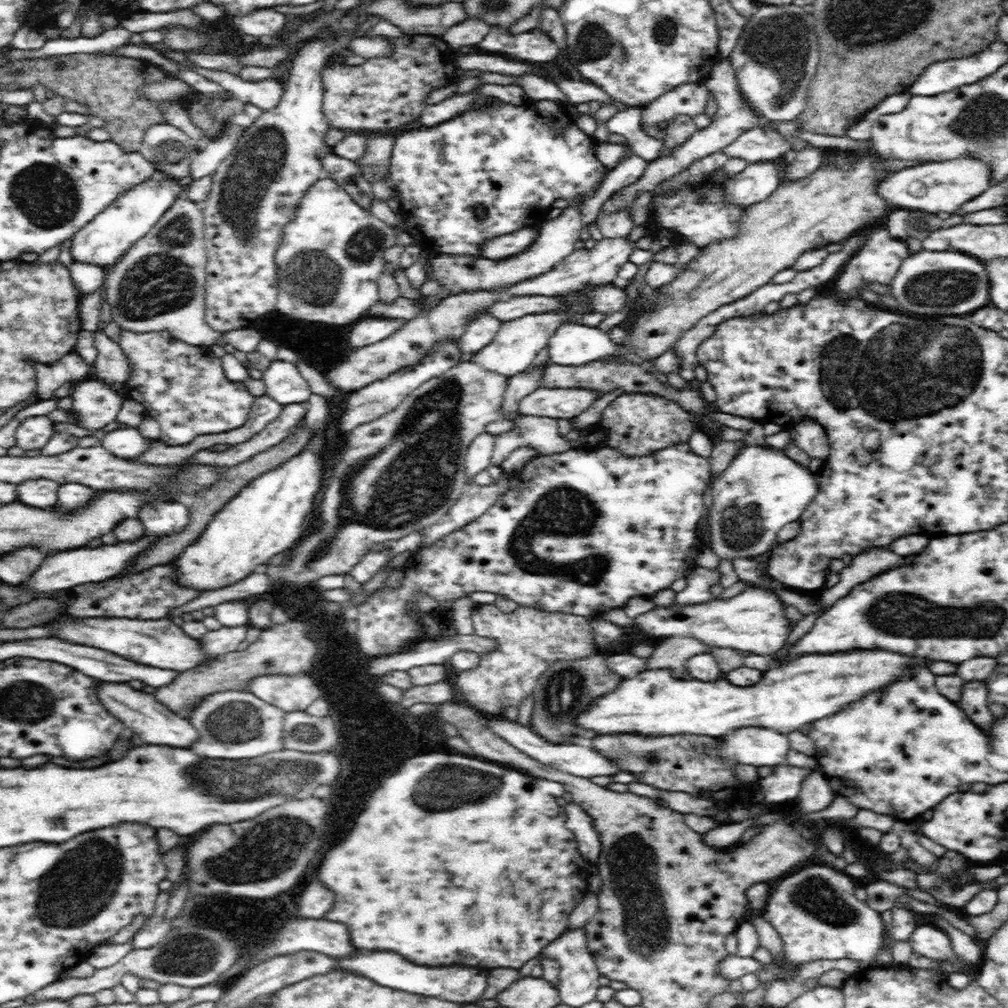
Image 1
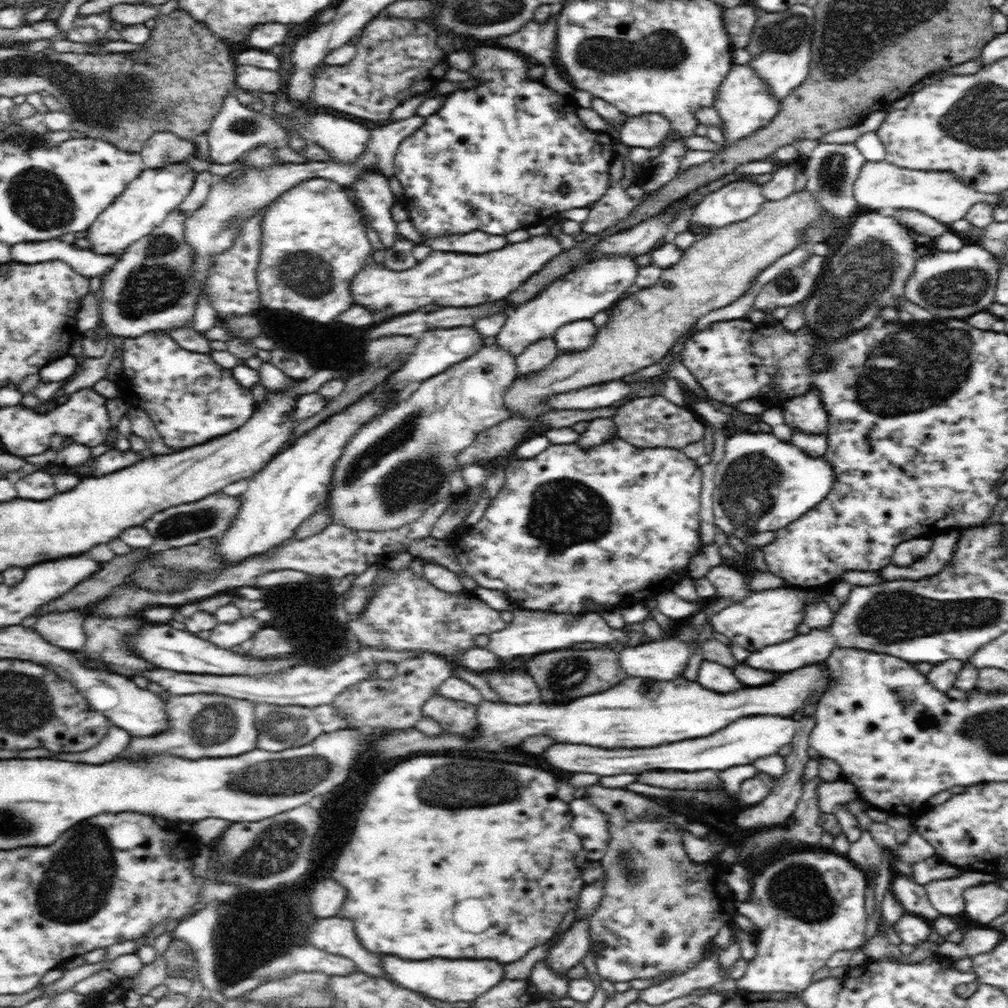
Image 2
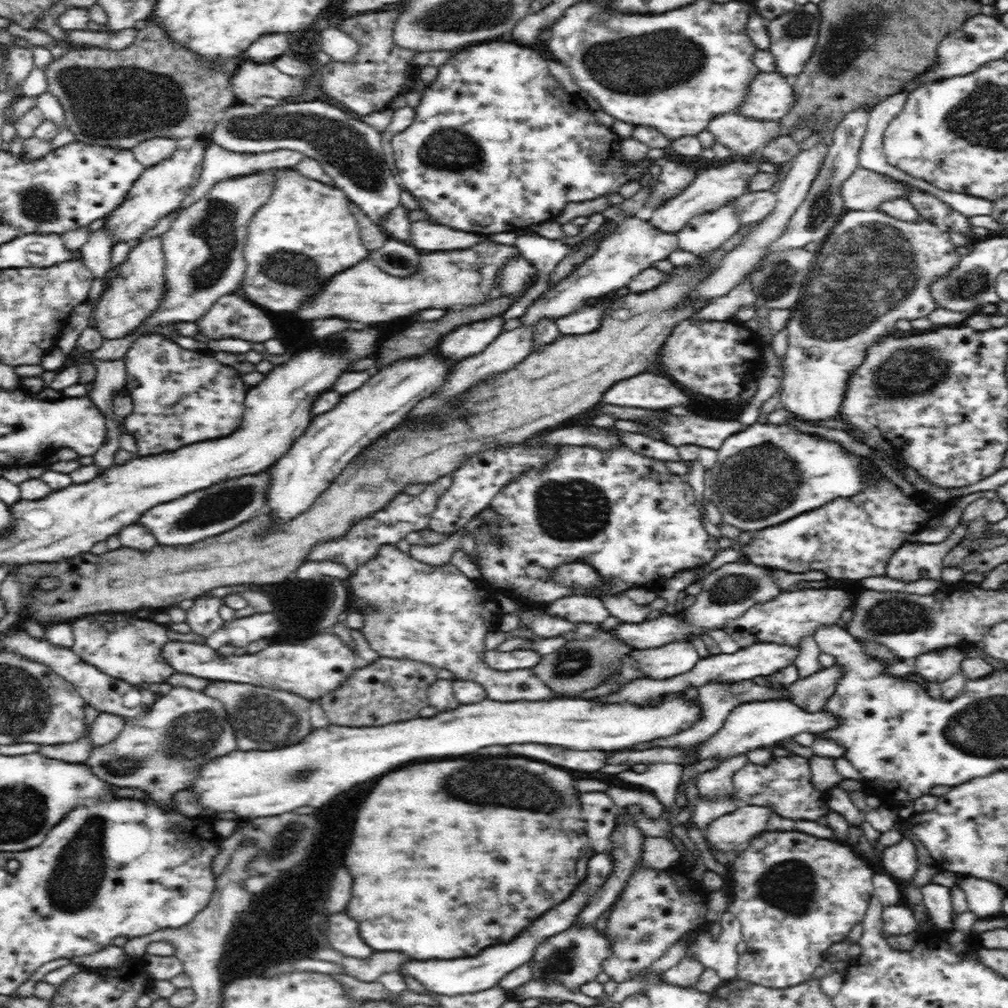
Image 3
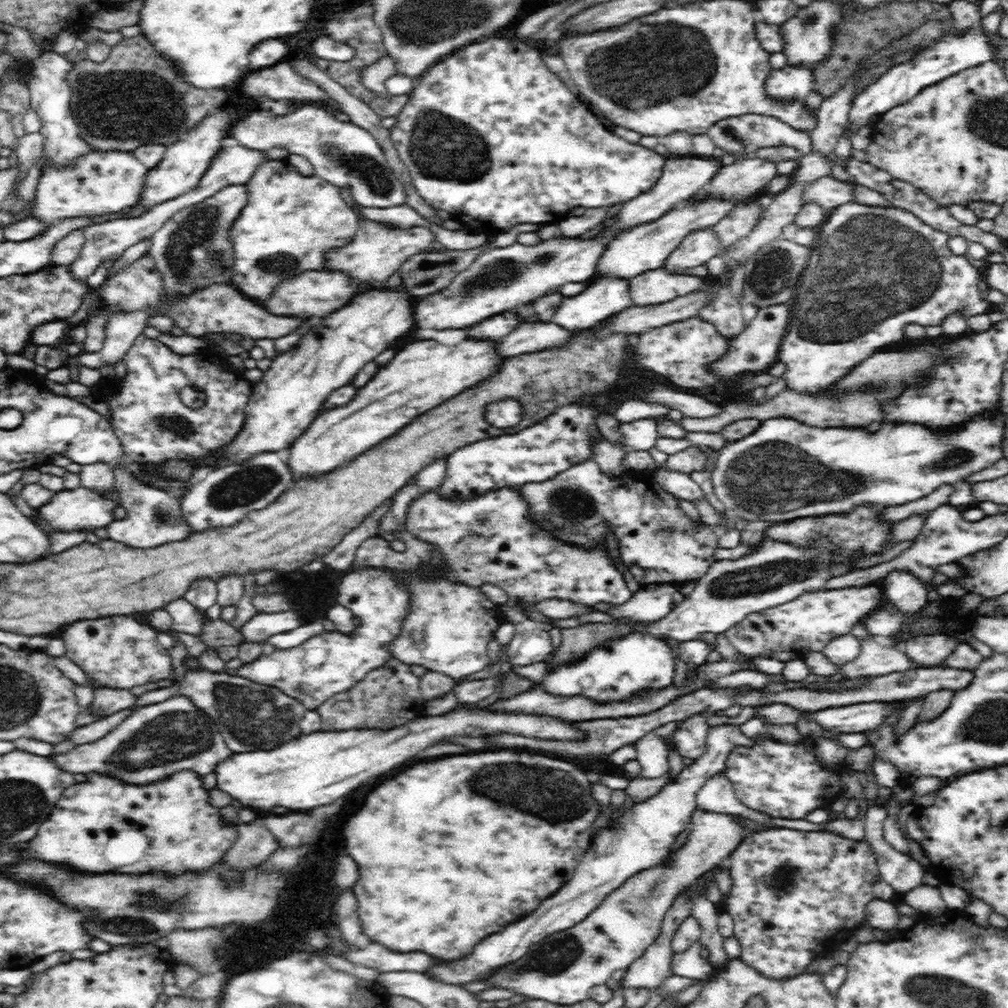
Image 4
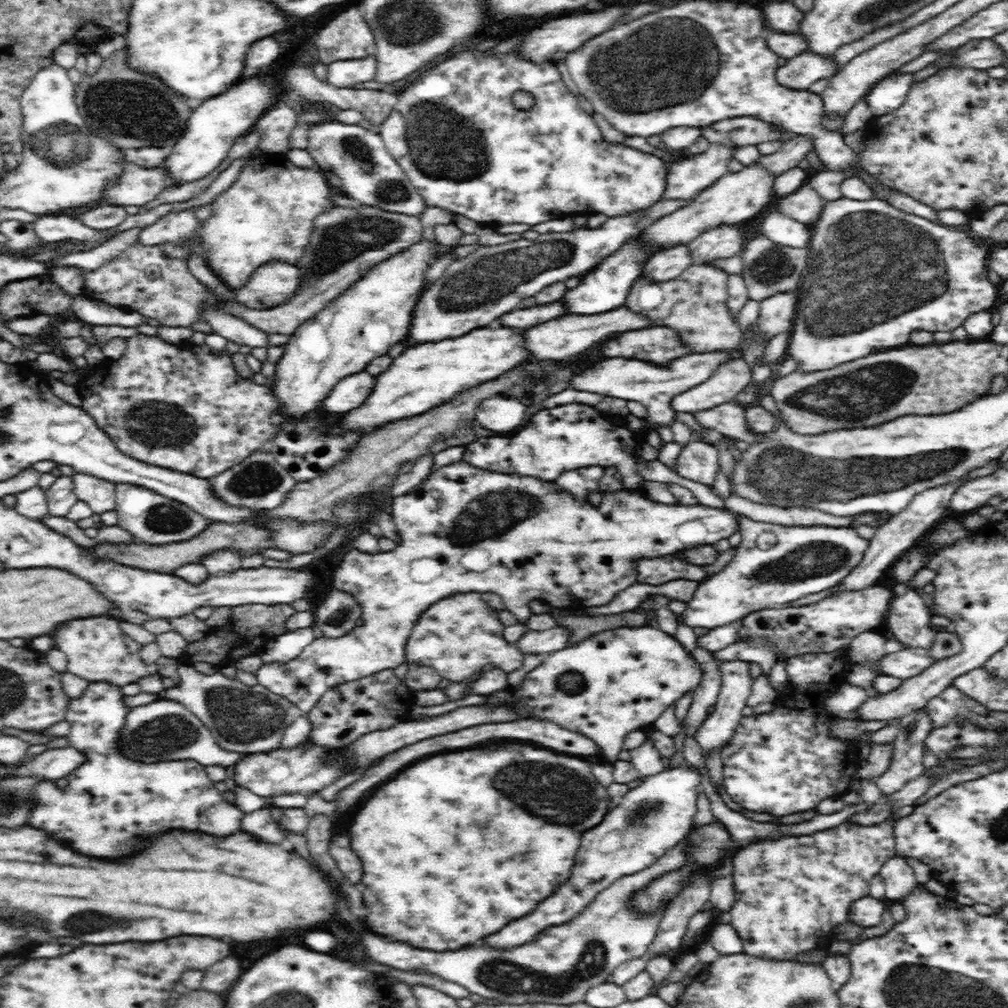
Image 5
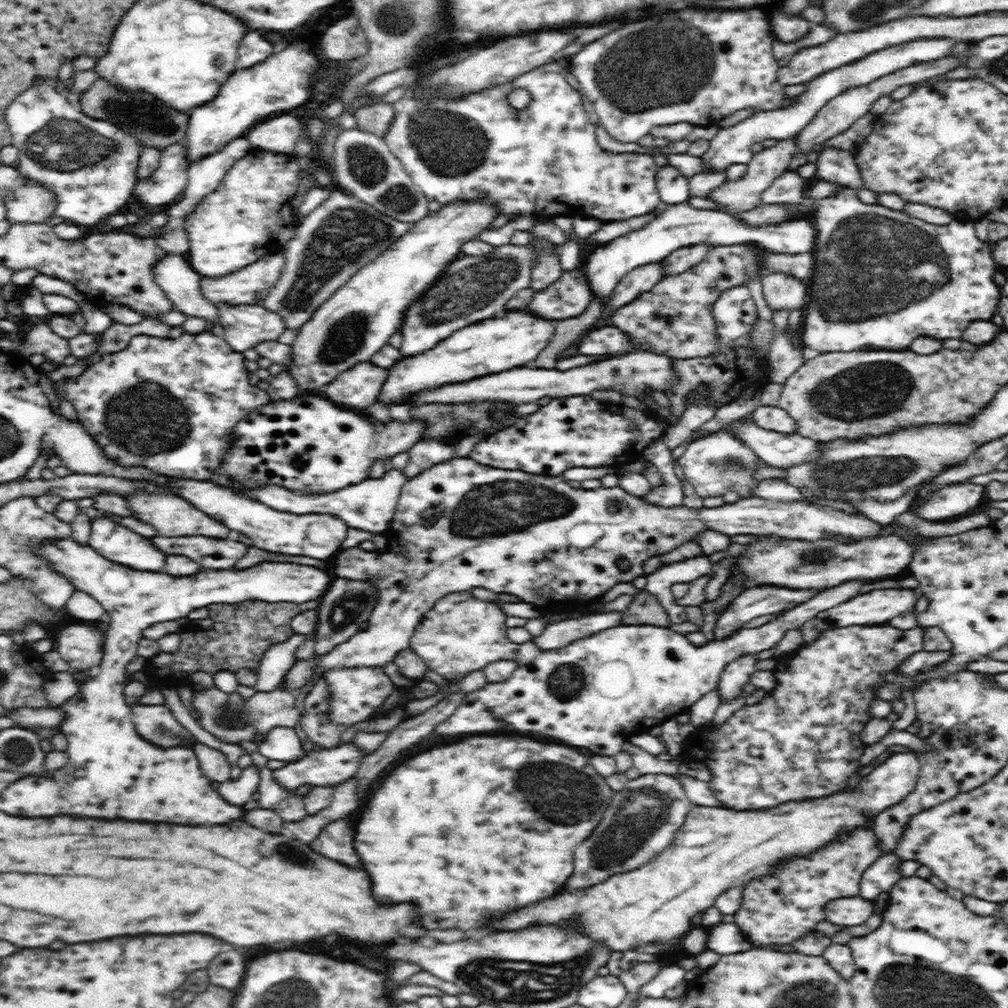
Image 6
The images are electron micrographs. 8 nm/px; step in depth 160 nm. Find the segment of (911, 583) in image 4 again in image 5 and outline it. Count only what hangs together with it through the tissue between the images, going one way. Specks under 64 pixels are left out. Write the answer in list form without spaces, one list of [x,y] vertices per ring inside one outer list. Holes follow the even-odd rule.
[[[908,590],[904,596],[894,598],[886,620],[890,632],[896,634],[900,643],[910,648],[922,648],[922,651],[932,647],[935,631],[930,627],[931,616],[926,608],[924,600],[920,600],[914,590]]]

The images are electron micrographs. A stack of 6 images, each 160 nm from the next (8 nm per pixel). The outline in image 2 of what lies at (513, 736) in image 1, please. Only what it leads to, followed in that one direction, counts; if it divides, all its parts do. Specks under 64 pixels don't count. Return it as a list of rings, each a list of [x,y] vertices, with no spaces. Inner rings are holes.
[[[756,716],[739,717],[738,721],[724,726],[707,737],[692,738],[650,748],[621,748],[606,750],[584,744],[554,744],[542,756],[556,768],[568,772],[590,772],[600,776],[614,774],[642,774],[650,771],[680,771],[682,773],[714,770],[722,771],[732,766],[752,765],[762,756],[772,756],[791,740],[799,721],[793,717]]]

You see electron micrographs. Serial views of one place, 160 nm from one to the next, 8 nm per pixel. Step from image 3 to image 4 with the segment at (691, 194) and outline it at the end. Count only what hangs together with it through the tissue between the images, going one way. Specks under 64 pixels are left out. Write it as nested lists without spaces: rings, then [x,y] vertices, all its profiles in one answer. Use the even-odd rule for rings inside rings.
[[[752,155],[747,156],[746,158],[740,159],[735,164],[732,164],[732,166],[723,166],[720,168],[705,190],[702,190],[700,193],[696,194],[696,196],[686,201],[704,198],[704,196],[726,200],[744,199],[749,195],[762,193],[763,189],[778,175],[777,163]]]

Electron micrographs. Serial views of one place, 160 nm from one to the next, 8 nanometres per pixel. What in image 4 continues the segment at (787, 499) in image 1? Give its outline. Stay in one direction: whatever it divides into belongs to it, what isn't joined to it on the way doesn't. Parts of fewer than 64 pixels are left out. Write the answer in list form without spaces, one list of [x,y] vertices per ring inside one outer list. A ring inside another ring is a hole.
[[[1001,406],[994,408],[994,410],[984,410],[982,414],[976,414],[972,420],[966,420],[964,424],[950,428],[950,430],[932,429],[931,426],[925,424],[918,424],[917,422],[908,422],[908,424],[896,424],[892,426],[890,422],[884,422],[880,426],[878,432],[868,432],[862,428],[854,427],[813,427],[806,426],[796,420],[788,420],[788,418],[771,418],[761,422],[753,434],[746,435],[745,438],[733,440],[725,447],[719,450],[719,457],[716,468],[712,472],[712,480],[714,480],[714,488],[716,488],[716,496],[720,498],[720,502],[726,506],[726,514],[728,520],[734,522],[734,518],[744,518],[744,520],[789,520],[808,517],[817,517],[824,515],[845,515],[849,511],[853,511],[856,507],[862,506],[865,503],[868,505],[878,506],[902,506],[908,502],[914,502],[919,498],[928,496],[934,492],[942,484],[950,484],[954,487],[954,491],[949,496],[948,504],[957,508],[965,508],[974,503],[972,498],[971,484],[966,479],[974,474],[980,472],[984,468],[992,466],[998,462],[1000,458],[1004,458],[1002,450],[1002,439],[1005,434],[1005,415],[1001,412]]]

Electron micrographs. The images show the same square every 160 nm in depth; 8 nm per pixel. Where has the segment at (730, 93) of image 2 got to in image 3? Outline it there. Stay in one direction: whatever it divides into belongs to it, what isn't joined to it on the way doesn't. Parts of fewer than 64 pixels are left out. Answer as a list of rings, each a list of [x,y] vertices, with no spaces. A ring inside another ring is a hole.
[[[760,72],[749,84],[749,97],[737,112],[761,120],[780,120],[794,104],[792,79],[775,72]]]

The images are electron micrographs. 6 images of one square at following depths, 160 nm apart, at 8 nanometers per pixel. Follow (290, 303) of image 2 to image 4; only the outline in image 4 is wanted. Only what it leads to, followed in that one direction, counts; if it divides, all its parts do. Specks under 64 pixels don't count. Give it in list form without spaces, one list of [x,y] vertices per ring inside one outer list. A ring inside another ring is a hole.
[[[287,160],[260,164],[244,186],[246,203],[228,232],[234,249],[231,284],[245,297],[258,303],[268,299],[275,285],[288,276],[308,270],[326,270],[326,254],[350,244],[359,229],[360,215],[342,198],[338,187],[315,175],[302,176]]]

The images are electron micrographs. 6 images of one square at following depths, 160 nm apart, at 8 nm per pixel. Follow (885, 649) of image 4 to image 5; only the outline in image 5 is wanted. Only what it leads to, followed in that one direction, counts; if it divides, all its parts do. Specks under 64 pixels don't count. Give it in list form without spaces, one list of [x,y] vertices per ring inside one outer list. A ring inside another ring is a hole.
[[[906,648],[906,650],[900,650],[884,656],[880,661],[880,669],[883,674],[901,678],[905,681],[920,674],[930,665],[934,665],[935,662],[936,659],[930,657],[925,651]]]

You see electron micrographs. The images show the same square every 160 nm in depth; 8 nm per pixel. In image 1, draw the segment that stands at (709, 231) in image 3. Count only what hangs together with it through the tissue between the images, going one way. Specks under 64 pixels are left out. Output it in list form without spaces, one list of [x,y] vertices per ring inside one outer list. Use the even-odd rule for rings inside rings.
[[[770,160],[751,163],[727,183],[726,199],[744,208],[762,202],[781,186],[781,172]]]

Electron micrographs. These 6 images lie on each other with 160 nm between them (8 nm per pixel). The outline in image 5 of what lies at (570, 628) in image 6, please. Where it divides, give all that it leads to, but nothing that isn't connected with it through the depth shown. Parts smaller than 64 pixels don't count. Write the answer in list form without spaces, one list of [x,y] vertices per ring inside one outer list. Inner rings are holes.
[[[554,626],[552,630],[534,632],[530,630],[528,634],[518,640],[518,648],[524,654],[546,654],[564,649],[566,644],[569,646],[572,631],[566,626]]]

